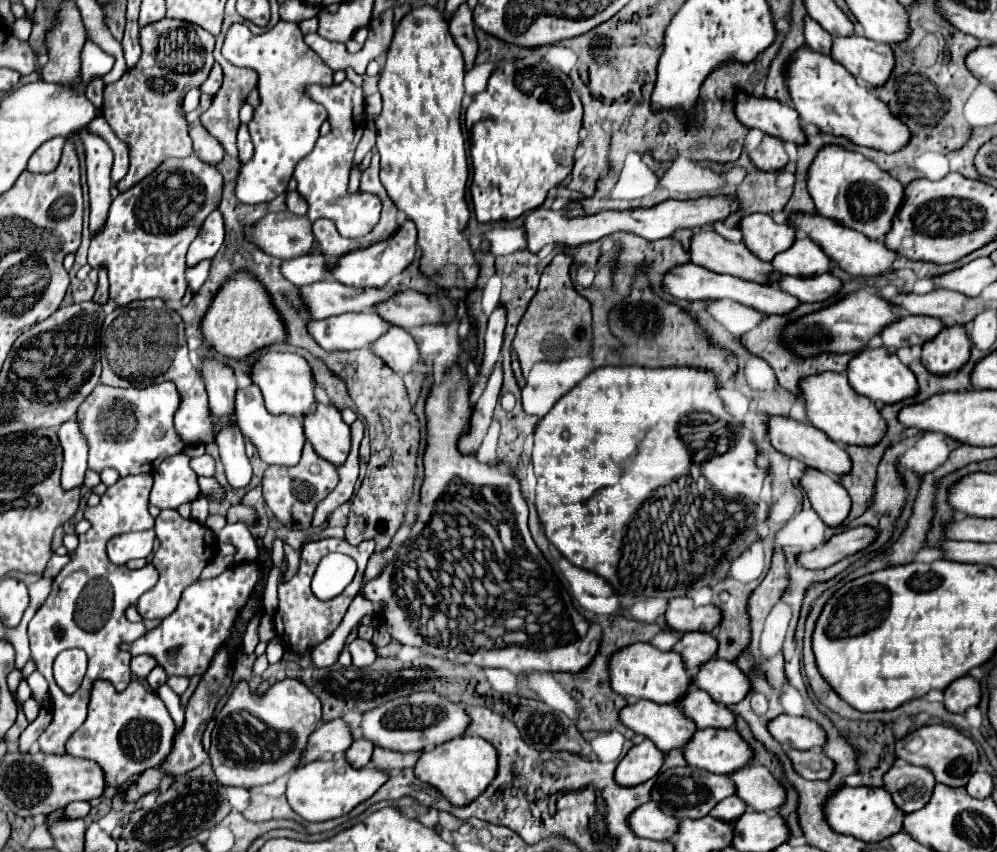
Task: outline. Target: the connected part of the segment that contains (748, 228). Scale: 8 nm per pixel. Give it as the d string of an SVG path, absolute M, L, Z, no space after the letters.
M754 213L742 219L740 229L744 233L746 247L762 261L772 261L776 253L782 253L796 241L796 231L786 223L774 223L770 215Z

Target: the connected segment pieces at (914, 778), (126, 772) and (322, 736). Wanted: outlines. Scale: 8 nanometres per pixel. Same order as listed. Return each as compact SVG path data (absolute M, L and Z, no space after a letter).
M910 763L894 765L884 775L884 789L892 795L894 803L906 813L922 809L930 801L934 785L936 779L928 767L916 767Z
M134 679L128 685L128 689L124 689L122 693L114 691L114 687L110 683L96 683L94 691L92 691L92 697L90 697L86 721L66 741L66 753L74 755L74 757L96 761L100 765L102 773L104 773L106 785L120 787L130 775L142 773L150 767L160 765L162 759L172 749L172 735L174 735L174 721L172 721L166 705L162 703L162 699L154 691L146 689L138 679Z
M334 719L324 723L322 727L318 727L308 741L308 747L304 751L304 763L318 759L322 753L330 751L330 753L344 753L350 745L352 745L352 733L350 727L344 719Z

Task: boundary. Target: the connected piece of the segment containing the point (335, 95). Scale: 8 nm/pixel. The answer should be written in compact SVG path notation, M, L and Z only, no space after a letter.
M344 81L340 85L316 85L316 103L324 105L328 111L330 133L324 139L316 141L316 147L310 155L306 155L294 171L294 179L298 181L298 193L308 203L306 217L310 223L316 219L330 219L338 227L342 237L364 237L368 235L380 219L380 199L372 193L348 191L348 175L354 157L354 149L362 137L364 129L364 95L362 89L352 81Z

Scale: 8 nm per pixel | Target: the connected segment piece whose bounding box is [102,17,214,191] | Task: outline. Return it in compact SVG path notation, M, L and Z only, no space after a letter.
M160 19L140 29L142 57L138 65L122 75L120 81L104 87L102 115L112 131L126 141L130 171L118 183L120 191L130 189L150 175L166 157L192 155L192 139L182 111L184 93L200 87L214 65L214 35L206 29L180 19Z

